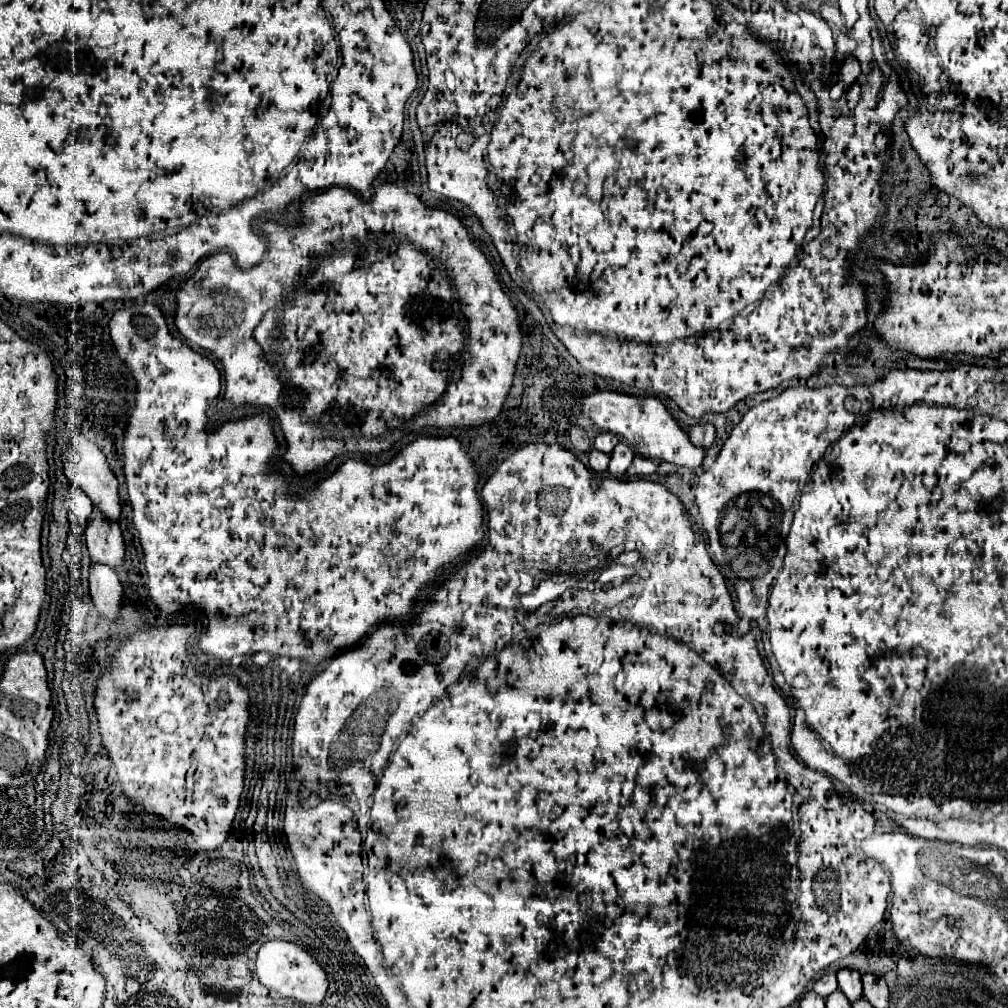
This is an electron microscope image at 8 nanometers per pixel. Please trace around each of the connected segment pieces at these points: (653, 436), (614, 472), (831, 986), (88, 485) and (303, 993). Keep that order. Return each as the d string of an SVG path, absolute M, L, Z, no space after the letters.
M594 392L588 394L582 402L582 414L590 418L600 430L612 432L620 438L624 438L628 444L634 446L634 450L646 458L658 458L672 462L676 466L700 466L704 462L704 450L692 446L688 436L682 432L682 428L676 424L676 420L668 414L664 404L658 398L634 398L620 392Z
M620 442L620 444L614 448L612 456L610 456L610 468L608 468L608 474L610 474L610 476L616 476L616 478L624 476L626 470L630 468L632 460L634 460L634 452L630 450L630 446L626 446L624 442Z
M828 972L820 980L814 982L814 992L820 994L822 998L828 998L836 990L838 990L838 982L836 982L836 974L834 972Z
M72 436L70 446L64 450L64 474L70 480L70 486L80 488L92 500L92 506L100 508L100 512L104 512L106 520L120 518L122 504L120 504L120 496L118 496L118 480L112 474L102 450L96 448L92 442L88 442L84 436Z
M270 940L262 944L256 956L256 974L262 986L282 994L284 998L292 998L304 1004L320 1004L328 990L328 980L320 964L306 950L284 940Z

